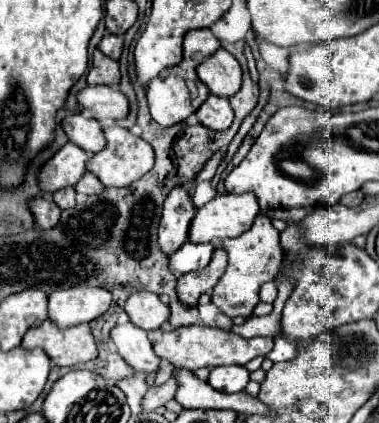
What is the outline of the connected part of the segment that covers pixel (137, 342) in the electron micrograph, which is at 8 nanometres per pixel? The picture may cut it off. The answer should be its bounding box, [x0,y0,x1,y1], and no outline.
[111,321,161,375]

